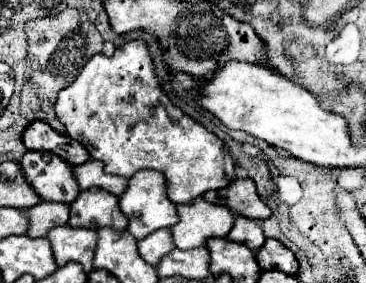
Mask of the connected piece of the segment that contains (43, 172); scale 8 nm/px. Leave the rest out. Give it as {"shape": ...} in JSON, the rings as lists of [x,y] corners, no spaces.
{"shape":[[[28,151],[22,161],[22,171],[28,183],[44,201],[56,201],[70,205],[78,197],[80,187],[74,179],[72,167],[64,159],[44,151]]]}

